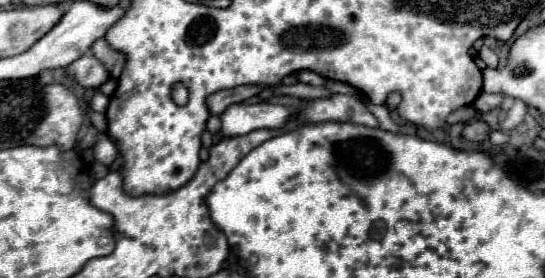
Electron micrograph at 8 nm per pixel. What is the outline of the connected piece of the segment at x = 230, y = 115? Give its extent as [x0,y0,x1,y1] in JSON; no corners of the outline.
[220,103,292,137]

